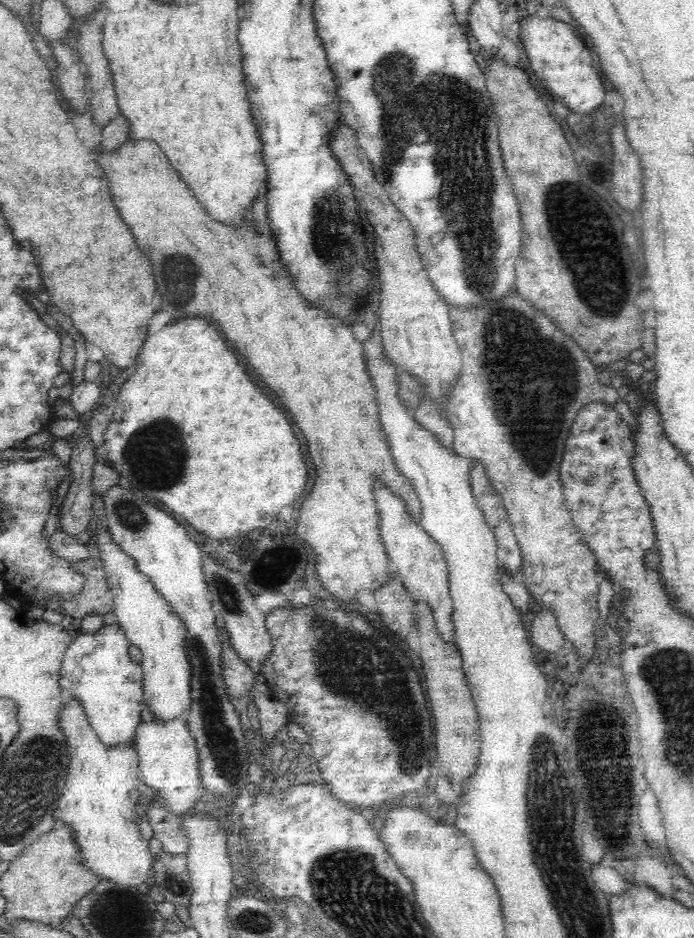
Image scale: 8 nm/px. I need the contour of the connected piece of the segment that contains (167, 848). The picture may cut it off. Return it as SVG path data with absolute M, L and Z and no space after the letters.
M167 810L150 812L153 837L163 846L163 852L172 856L184 855L189 849L188 837L184 834L178 815Z

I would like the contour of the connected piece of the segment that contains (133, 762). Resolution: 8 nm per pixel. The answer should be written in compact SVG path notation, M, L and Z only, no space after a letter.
M74 696L65 697L64 704L57 717L57 725L66 740L69 766L67 779L60 797L58 807L62 811L61 819L72 828L76 843L82 847L84 860L92 871L100 875L101 880L110 879L116 883L139 886L146 882L153 868L153 855L148 841L143 840L138 828L134 825L134 806L130 799L130 791L140 779L139 755L133 741L124 744L104 745L92 730L80 700Z

